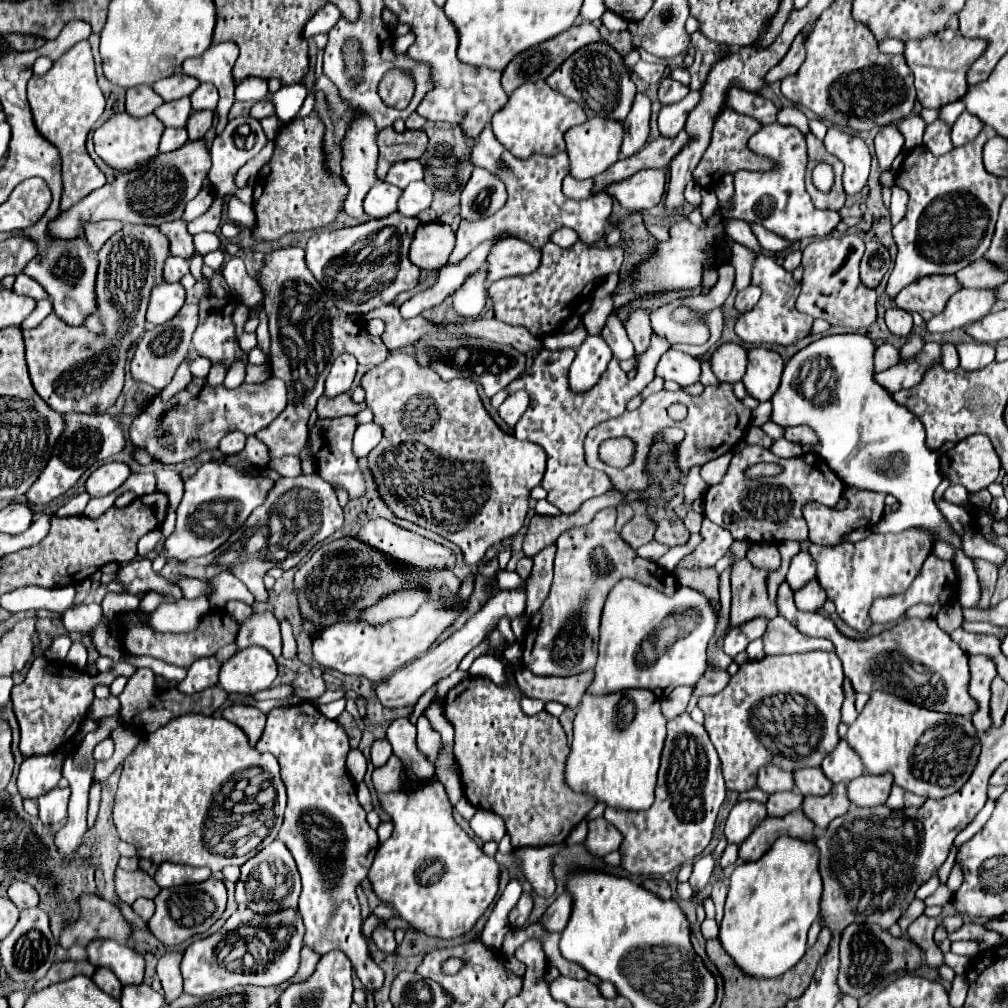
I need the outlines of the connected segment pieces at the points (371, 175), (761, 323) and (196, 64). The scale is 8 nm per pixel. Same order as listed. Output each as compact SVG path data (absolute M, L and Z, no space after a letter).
M358 116L356 120L352 120L352 128L348 128L348 138L344 138L342 178L348 186L348 194L346 194L346 200L344 200L344 210L352 218L360 218L364 214L364 210L362 210L364 196L378 182L378 178L376 178L376 162L378 162L376 136L378 136L378 130L372 124L372 120L368 120L368 116Z
M730 220L726 224L726 234L734 242L750 248L756 254L756 262L754 262L754 268L752 268L752 284L762 290L760 302L754 306L754 310L738 318L738 322L734 326L738 338L742 342L748 342L748 344L780 344L780 346L790 346L790 344L796 344L798 340L806 338L810 334L810 330L812 330L814 318L804 316L800 312L794 312L794 300L798 298L800 282L796 282L792 278L792 272L784 270L780 264L776 264L774 258L770 258L770 256L766 256L762 252L762 246L756 240L750 224Z
M233 42L212 44L204 56L198 56L196 60L186 60L182 72L188 76L198 78L200 82L212 82L220 92L220 104L218 104L218 116L222 122L226 122L228 110L234 104L234 88L236 80L232 76L232 66L239 55L239 48Z

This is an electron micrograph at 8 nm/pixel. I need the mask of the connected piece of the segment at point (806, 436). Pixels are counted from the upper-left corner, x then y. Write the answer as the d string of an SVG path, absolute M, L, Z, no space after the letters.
M806 424L786 428L786 430L784 430L784 438L786 438L786 440L800 442L800 444L810 444L810 446L814 446L814 452L820 450L820 440L818 440L816 432L814 432L812 428L808 428Z

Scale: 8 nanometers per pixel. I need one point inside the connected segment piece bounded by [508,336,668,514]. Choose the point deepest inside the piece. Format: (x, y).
(558, 420)

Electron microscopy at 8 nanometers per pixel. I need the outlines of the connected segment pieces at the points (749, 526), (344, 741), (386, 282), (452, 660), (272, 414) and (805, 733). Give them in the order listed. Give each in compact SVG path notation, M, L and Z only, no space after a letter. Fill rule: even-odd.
M746 444L740 452L734 454L724 478L716 484L710 486L704 494L704 516L708 520L712 520L714 524L718 524L720 528L728 528L730 534L734 536L734 540L748 540L748 542L784 542L784 540L796 540L796 542L806 542L808 540L808 528L806 528L806 520L800 514L800 508L808 502L808 500L816 500L822 502L826 506L834 506L840 500L840 494L844 490L842 480L828 468L828 464L818 456L818 454L804 454L798 458L778 458L774 456L768 449L759 446L759 463L780 464L782 472L776 476L760 476L760 490L756 490L756 478L748 478L746 476L746 468L750 468L752 464L756 464L756 446Z
M302 702L290 708L272 710L268 714L268 722L262 738L256 744L256 750L272 752L278 758L282 768L282 780L288 790L288 808L278 840L284 842L286 848L292 852L298 872L302 876L302 894L298 910L306 926L304 944L320 954L326 954L330 950L346 952L357 977L367 990L374 993L384 983L385 976L382 969L373 961L364 942L364 936L360 934L362 914L356 898L356 886L366 878L380 842L376 830L372 830L366 822L366 812L356 798L356 784L352 782L346 770L346 754L350 750L348 736L338 726L336 720L326 718L314 704Z
M394 212L386 218L366 220L358 226L318 232L306 246L308 270L334 302L350 304L352 314L366 314L418 284L420 268L408 260L408 248L418 224L418 220Z
M500 590L500 592L498 592L494 598L490 598L490 600L484 604L484 608L482 608L474 618L470 618L458 632L454 632L450 638L446 638L444 642L440 642L434 650L428 650L424 656L412 660L408 666L396 670L390 678L386 678L384 682L380 682L380 684L376 686L376 696L378 696L378 700L382 702L384 708L404 708L404 706L412 706L412 708L414 708L414 706L418 704L420 696L422 696L428 688L432 688L438 680L442 680L444 676L452 674L452 672L458 668L460 660L462 660L472 648L476 648L476 646L486 638L488 632L492 632L492 630L498 626L498 620L500 620L502 616L510 616L510 618L520 616L520 614L524 614L524 608L526 608L526 594L524 594L524 592L518 592L518 590Z
M196 378L174 400L176 404L168 412L154 412L150 404L130 426L130 442L164 464L176 464L200 452L212 452L218 442L234 430L254 436L286 408L286 384L280 378L270 378L264 384L240 384L234 390L226 390L224 386L212 388L206 380ZM168 444L174 446L174 452L166 450Z
M818 650L790 656L782 654L766 656L758 662L744 662L722 692L714 696L702 696L698 700L698 706L706 716L704 728L708 730L710 740L720 754L726 786L736 792L752 790L756 786L756 772L764 764L776 764L788 772L820 766L824 756L838 744L840 708L844 700L842 680L842 664L836 652Z

